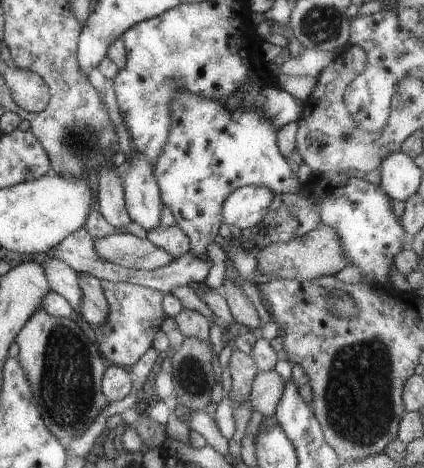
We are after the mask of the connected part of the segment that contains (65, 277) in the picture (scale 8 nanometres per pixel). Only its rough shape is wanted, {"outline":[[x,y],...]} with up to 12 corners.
{"outline":[[57,258],[40,264],[50,290],[79,314],[77,273]]}

